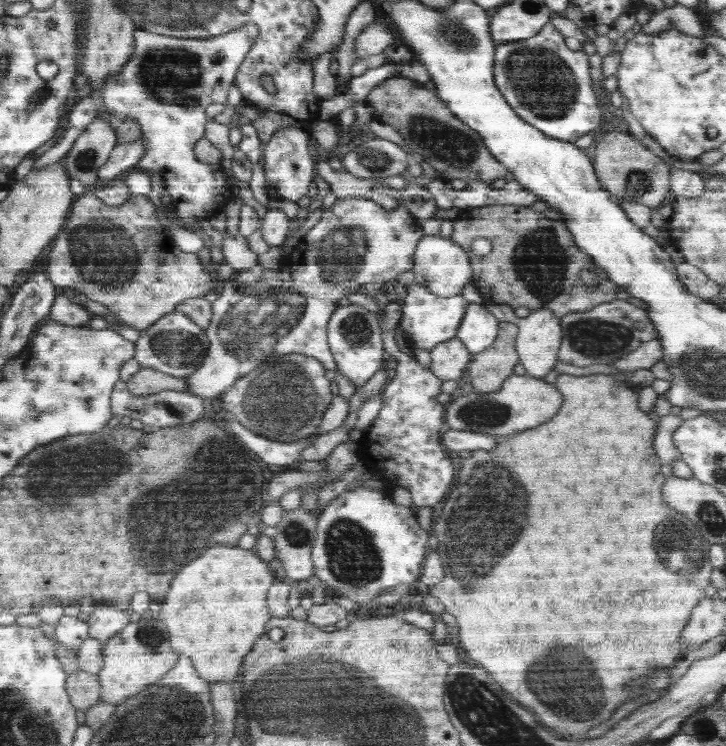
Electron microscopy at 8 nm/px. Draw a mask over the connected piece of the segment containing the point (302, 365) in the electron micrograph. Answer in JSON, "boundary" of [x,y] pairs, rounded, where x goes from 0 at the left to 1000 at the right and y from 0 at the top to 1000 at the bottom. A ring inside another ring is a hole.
{"boundary":[[[402,473],[361,488],[353,499],[336,503],[302,534],[314,552],[364,588],[402,594],[430,586],[457,536],[455,509],[446,504],[445,484]],[[369,491],[369,493],[366,493]]]}

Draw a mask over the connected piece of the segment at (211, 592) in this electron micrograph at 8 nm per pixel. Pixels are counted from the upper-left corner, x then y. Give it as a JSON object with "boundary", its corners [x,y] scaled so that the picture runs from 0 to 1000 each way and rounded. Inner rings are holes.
{"boundary":[[[298,732],[292,740],[281,740],[275,751],[264,751],[264,756],[259,756],[259,761],[242,772],[242,783],[237,783],[237,794],[230,794],[231,804],[226,804],[220,815],[220,831],[237,842],[237,870],[253,879],[264,879],[281,912],[318,916],[320,909],[325,909],[331,901],[333,885],[337,889],[336,879],[350,871],[353,858],[366,845],[366,834],[375,828],[366,812],[366,794],[372,786],[375,772],[369,759],[350,740],[325,732]]]}

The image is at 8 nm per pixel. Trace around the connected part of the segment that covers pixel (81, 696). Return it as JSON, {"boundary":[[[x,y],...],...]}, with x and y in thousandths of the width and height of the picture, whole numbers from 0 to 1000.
{"boundary":[[[106,897],[106,903],[95,906],[92,914],[98,941],[105,950],[110,950],[118,957],[140,941],[140,921],[139,905],[124,903],[109,897]]]}

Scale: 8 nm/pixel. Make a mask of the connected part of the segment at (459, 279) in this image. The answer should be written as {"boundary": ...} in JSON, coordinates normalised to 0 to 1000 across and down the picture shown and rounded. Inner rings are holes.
{"boundary":[[[584,316],[573,332],[572,357],[567,358],[572,378],[584,382],[584,386],[599,393],[601,397],[635,395],[636,386],[652,374],[653,361],[647,359],[649,349],[645,349],[645,340],[639,338],[639,334],[638,328],[632,328],[623,320],[609,316]]]}

